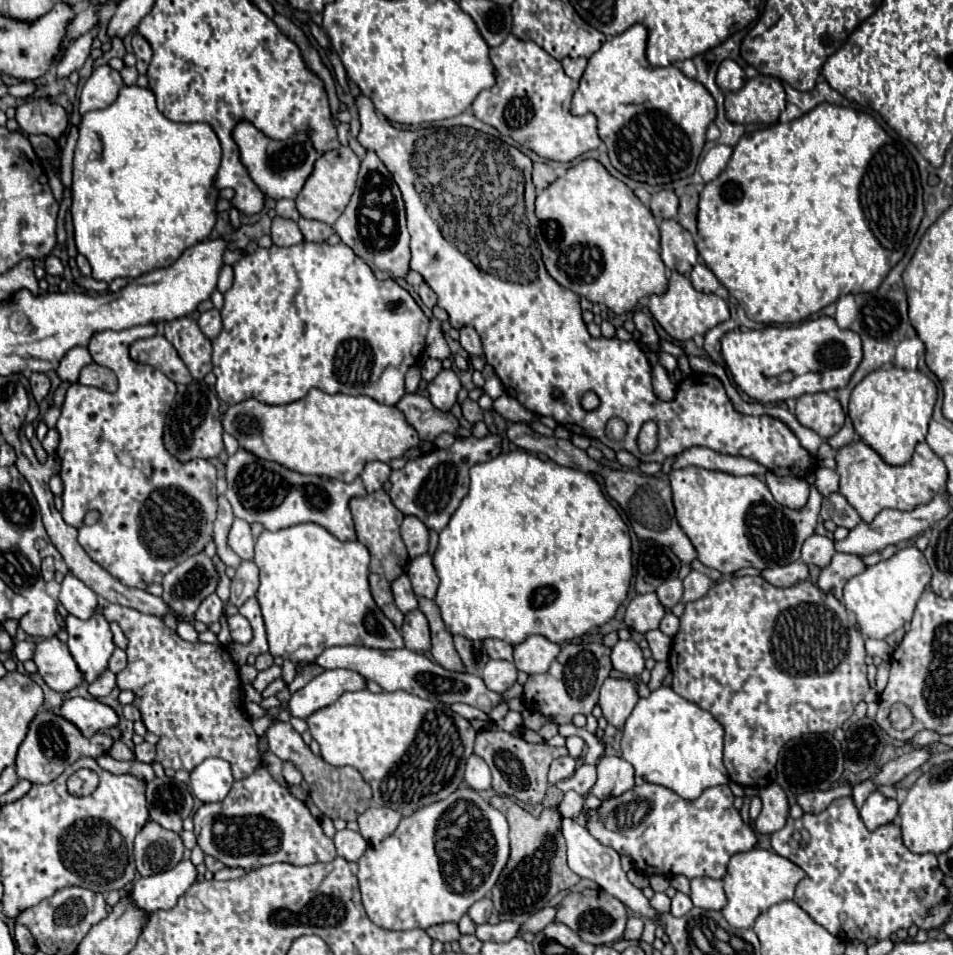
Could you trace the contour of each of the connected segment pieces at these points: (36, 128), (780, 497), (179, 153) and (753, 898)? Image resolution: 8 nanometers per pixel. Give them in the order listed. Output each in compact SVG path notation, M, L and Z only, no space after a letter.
M45 97L23 101L23 105L17 107L15 119L23 133L27 135L45 133L53 139L59 139L69 125L67 111L59 103L53 103Z
M767 473L767 487L775 501L789 509L801 509L809 499L809 485L797 477L779 477Z
M125 85L119 91L119 97L105 109L89 111L83 115L81 125L79 125L79 141L75 147L75 159L73 159L73 205L71 205L71 215L73 215L73 227L75 227L75 245L81 255L87 257L93 269L93 279L107 281L111 283L117 277L127 277L127 279L137 279L149 271L163 269L173 265L181 253L201 241L205 241L211 235L211 229L215 225L215 201L217 201L217 189L213 187L215 175L221 163L221 145L217 139L217 133L209 123L175 123L163 117L157 107L155 107L155 95L147 87L139 85Z
M751 849L745 853L737 853L731 857L727 865L727 875L723 877L727 905L721 909L723 917L731 927L749 929L753 927L755 919L765 913L771 905L793 899L797 883L805 877L805 871L791 863L789 859L767 851L767 849Z

